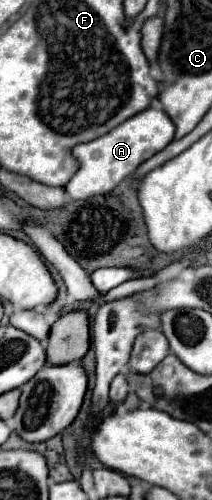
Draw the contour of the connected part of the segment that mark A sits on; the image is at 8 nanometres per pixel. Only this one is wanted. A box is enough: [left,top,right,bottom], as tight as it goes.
[64,107,174,199]

